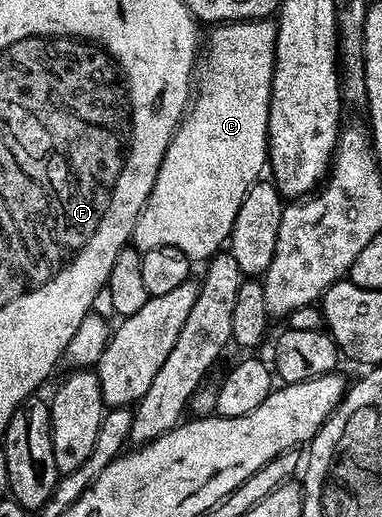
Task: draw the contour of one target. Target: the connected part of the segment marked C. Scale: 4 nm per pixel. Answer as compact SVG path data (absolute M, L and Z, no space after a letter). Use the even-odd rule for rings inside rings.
M252 19L219 23L212 28L215 30L208 41L206 38L205 56L197 69L197 96L190 102L189 112L179 122L165 151L153 191L135 224L134 248L146 251L153 247L177 247L192 262L203 263L220 252L219 244L230 238L241 199L264 176L268 164L267 124L275 70L276 26L271 19Z

